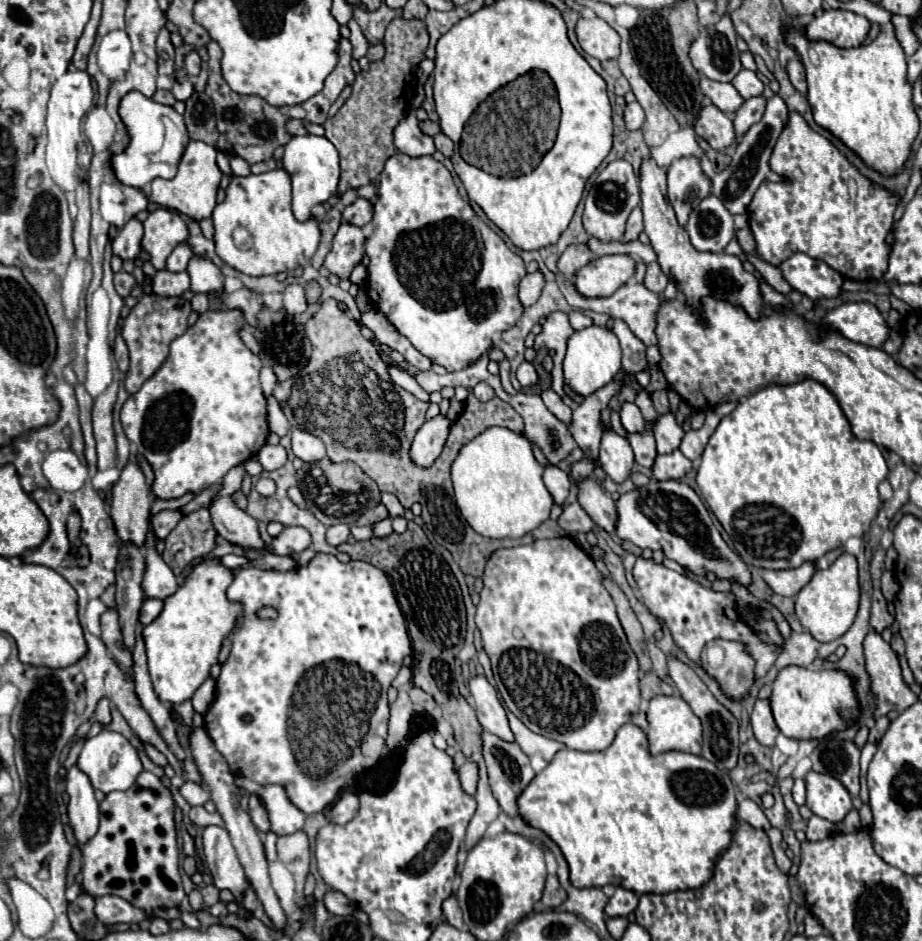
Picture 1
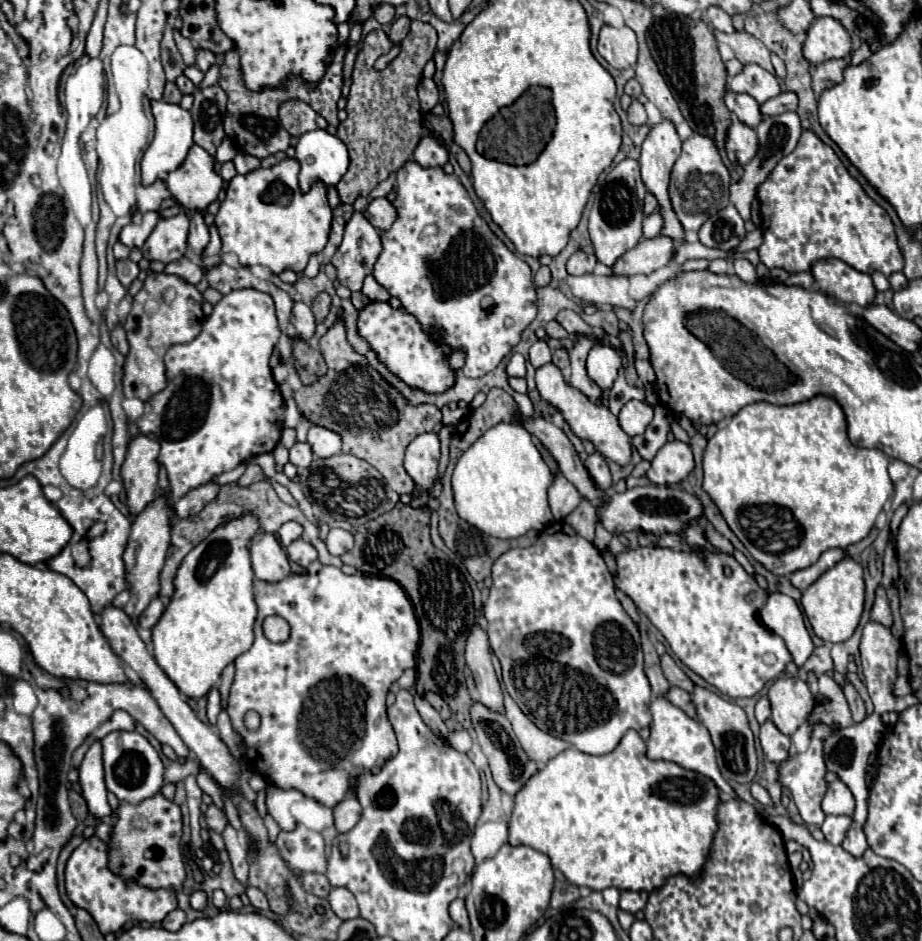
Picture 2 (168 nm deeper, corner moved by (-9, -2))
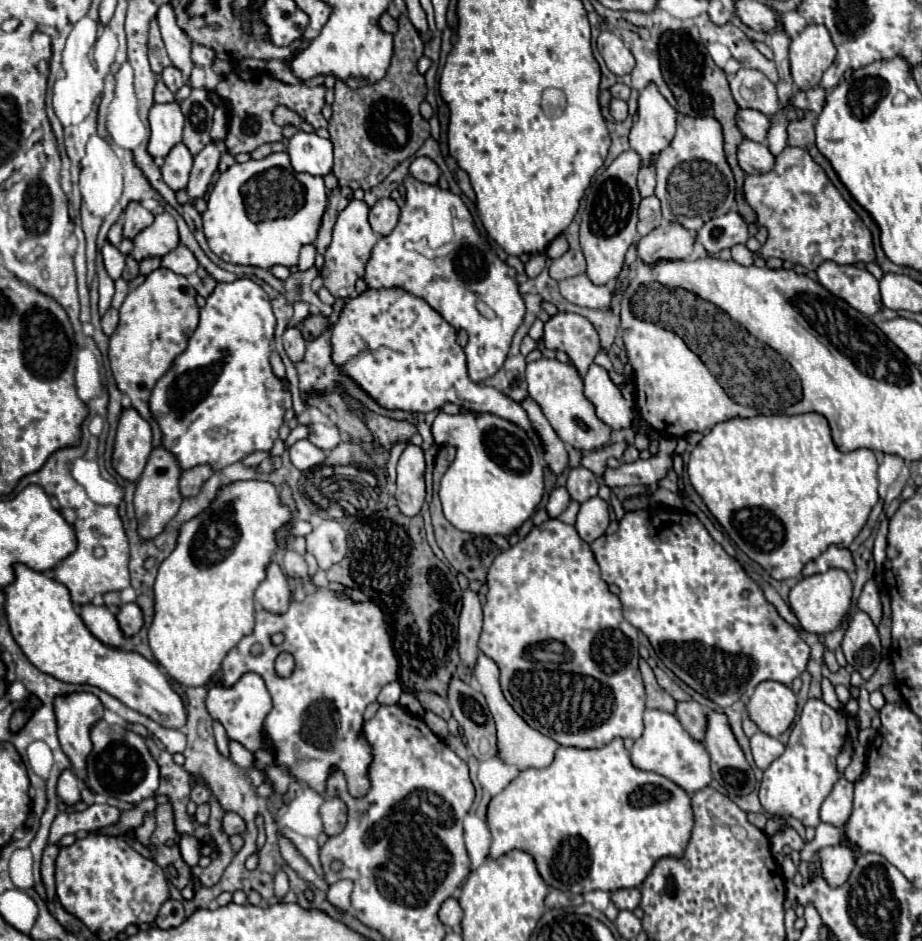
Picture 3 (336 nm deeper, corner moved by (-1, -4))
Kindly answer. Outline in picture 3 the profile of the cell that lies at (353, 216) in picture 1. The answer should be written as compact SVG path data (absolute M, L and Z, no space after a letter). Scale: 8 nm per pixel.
M391 198L377 200L377 204L371 206L369 210L369 224L381 236L387 236L397 226L397 220L399 220L399 206Z

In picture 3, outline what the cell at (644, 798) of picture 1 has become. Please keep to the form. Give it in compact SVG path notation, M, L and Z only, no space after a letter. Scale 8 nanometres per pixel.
M621 738L597 750L559 746L555 760L547 768L519 772L501 794L491 798L487 808L487 822L493 836L489 856L499 858L513 848L525 850L535 858L537 870L547 886L571 894L637 888L661 858L681 858L685 852L693 830L693 808L689 802L691 796L675 782L669 782L669 778L637 770Z

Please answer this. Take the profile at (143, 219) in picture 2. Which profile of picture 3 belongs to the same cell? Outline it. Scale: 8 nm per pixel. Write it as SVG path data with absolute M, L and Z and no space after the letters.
M131 202L125 212L123 212L123 236L133 240L141 230L145 230L147 226L153 224L153 214L149 210L145 210L141 204Z

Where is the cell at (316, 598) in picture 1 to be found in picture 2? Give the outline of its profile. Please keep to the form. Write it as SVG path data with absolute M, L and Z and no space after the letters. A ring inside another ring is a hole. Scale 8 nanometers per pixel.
M323 566L313 576L311 574L289 576L289 580L281 580L281 584L265 584L261 580L255 580L255 602L257 602L257 608L259 608L259 616L257 616L257 622L255 622L255 642L247 652L243 652L241 656L235 658L235 680L233 680L233 686L231 686L231 708L227 710L229 718L231 718L231 724L243 736L245 746L247 746L245 758L255 772L261 772L265 778L269 778L279 788L301 790L305 796L315 798L317 802L333 808L345 798L345 794L349 790L349 784L351 784L351 776L355 778L355 774L359 770L379 772L383 768L383 764L397 754L397 738L395 738L395 732L393 732L393 728L387 720L385 696L387 696L391 684L395 682L395 678L399 678L405 668L415 668L415 652L417 652L417 644L419 644L419 624L417 624L413 606L411 606L409 598L405 596L403 588L395 580L371 578L371 576L363 576L363 574L347 576L339 568L333 568L333 566ZM267 616L281 616L289 622L291 638L285 644L273 644L263 636L261 624ZM249 710L255 710L261 716L261 724L259 724L257 730L245 728L243 720L245 720L245 714ZM337 770L345 770L349 774L347 782L335 780Z

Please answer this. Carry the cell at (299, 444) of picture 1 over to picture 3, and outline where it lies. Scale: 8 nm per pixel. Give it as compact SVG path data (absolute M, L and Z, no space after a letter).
M311 424L309 426L309 442L313 442L317 448L329 452L341 442L341 434L335 426L327 424Z

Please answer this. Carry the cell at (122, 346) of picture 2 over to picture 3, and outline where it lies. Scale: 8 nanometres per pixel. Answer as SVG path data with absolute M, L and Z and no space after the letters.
M109 308L109 310L105 312L105 316L101 318L101 326L103 326L103 332L105 332L107 336L111 336L111 334L115 332L117 324L119 324L119 314L117 314L117 310L115 310L115 308Z

